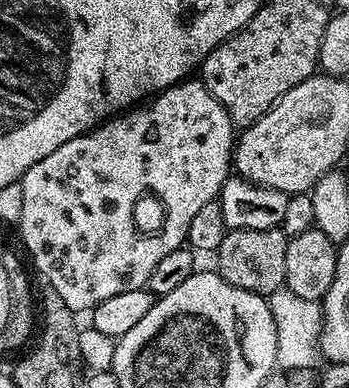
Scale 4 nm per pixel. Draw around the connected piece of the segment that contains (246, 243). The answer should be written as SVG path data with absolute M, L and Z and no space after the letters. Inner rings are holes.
M281 227L275 229L230 229L225 234L223 243L219 243L215 254L216 272L220 273L223 280L240 289L246 289L252 293L268 295L285 285L285 272L287 271L287 243L286 236Z

